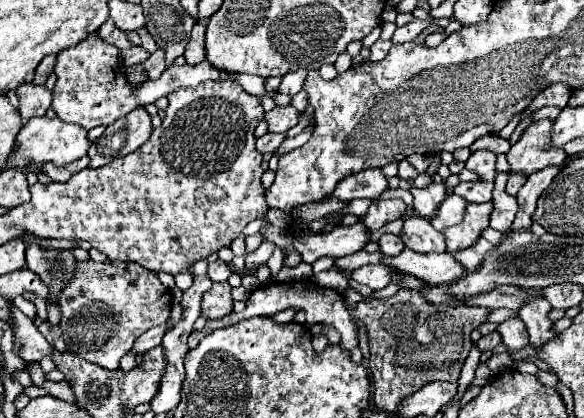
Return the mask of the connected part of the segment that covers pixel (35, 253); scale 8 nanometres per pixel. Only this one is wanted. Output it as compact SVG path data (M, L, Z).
M29 245L25 255L27 255L27 267L47 283L47 287L55 293L55 297L59 297L63 285L75 273L77 265L75 257L63 249L45 251L39 245Z

